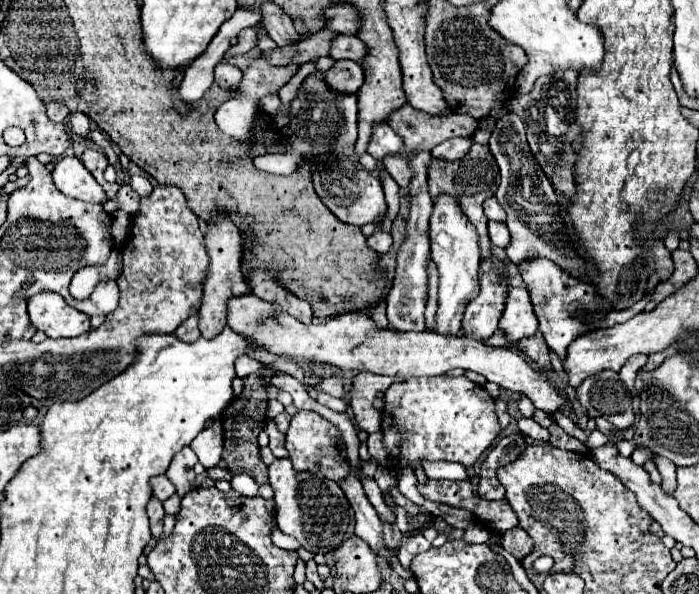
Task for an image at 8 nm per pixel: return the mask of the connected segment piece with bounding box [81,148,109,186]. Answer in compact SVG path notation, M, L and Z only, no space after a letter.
M87 148L87 150L81 154L81 162L83 162L83 166L93 174L93 178L95 178L101 186L107 184L107 182L103 180L103 172L105 172L105 168L109 166L109 162L107 162L107 156L105 156L101 150L97 150L97 148Z

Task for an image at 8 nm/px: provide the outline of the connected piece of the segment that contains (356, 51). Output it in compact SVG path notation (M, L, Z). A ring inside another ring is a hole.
M337 36L333 38L329 56L333 60L355 60L361 62L365 56L365 46L357 36Z

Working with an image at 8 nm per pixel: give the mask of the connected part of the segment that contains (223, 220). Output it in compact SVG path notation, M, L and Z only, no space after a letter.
M213 214L211 220L203 226L205 246L211 258L209 274L203 284L203 302L199 308L199 330L203 338L215 338L227 326L227 300L249 292L249 286L241 274L241 234L235 224L225 214Z

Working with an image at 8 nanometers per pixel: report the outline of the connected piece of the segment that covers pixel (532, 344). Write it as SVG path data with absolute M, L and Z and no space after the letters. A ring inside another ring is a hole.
M535 334L533 338L525 338L517 344L517 348L521 348L525 352L527 358L531 358L533 362L537 362L543 370L551 372L551 362L549 362L549 348L545 346L545 340L541 338L541 334Z

